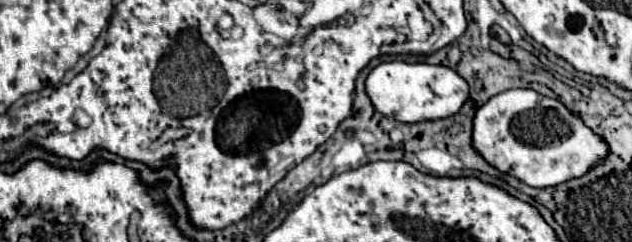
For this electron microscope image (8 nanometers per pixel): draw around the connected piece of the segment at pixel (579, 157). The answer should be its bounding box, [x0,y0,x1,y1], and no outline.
[473,89,609,187]

